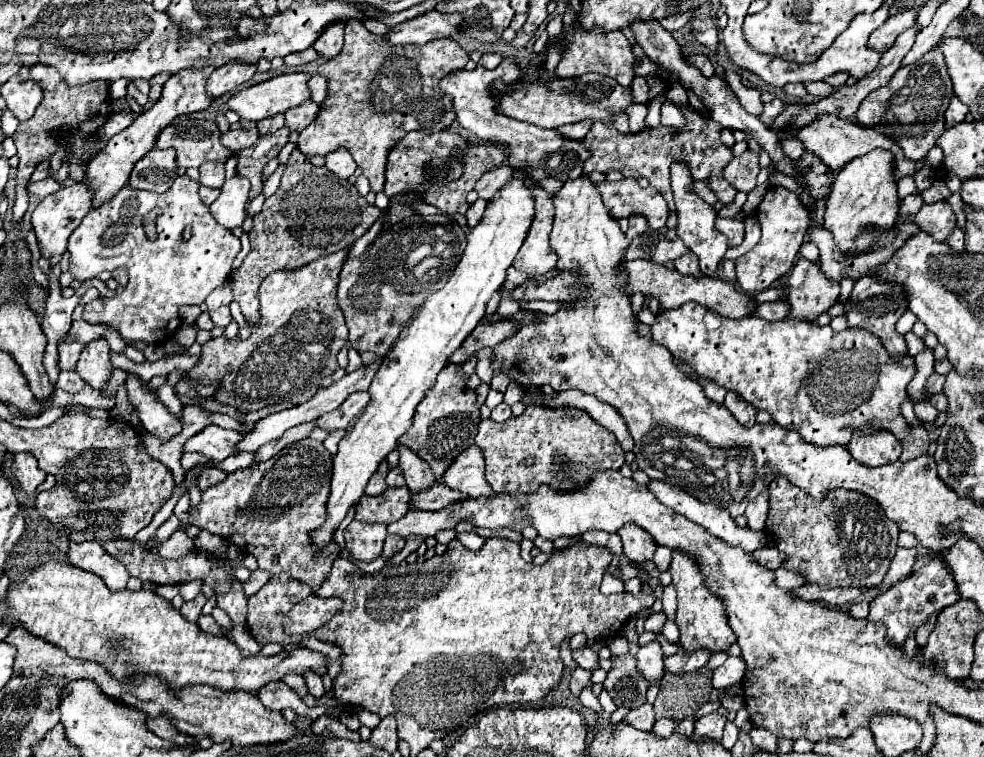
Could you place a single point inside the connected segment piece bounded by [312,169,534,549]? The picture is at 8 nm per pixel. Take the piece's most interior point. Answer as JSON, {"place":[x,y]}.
{"place":[437,329]}

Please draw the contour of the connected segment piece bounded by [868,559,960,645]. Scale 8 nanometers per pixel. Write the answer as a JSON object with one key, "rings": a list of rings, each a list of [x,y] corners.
{"rings":[[[932,559],[928,565],[922,569],[914,571],[908,579],[900,581],[880,597],[876,597],[870,603],[870,621],[880,621],[886,625],[888,633],[886,639],[894,645],[902,645],[910,631],[916,631],[932,613],[940,613],[944,607],[960,601],[958,589],[954,587],[954,579],[950,579],[950,571],[938,563],[938,559]]]}

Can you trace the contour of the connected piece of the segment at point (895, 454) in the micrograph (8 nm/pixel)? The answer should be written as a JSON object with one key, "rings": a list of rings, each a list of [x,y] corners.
{"rings":[[[876,431],[872,435],[856,433],[848,445],[848,451],[858,463],[864,463],[868,467],[880,467],[898,461],[902,445],[888,431]]]}

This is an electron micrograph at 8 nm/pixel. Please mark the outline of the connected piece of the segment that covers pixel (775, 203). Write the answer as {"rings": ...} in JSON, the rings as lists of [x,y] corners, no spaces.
{"rings":[[[784,187],[768,189],[768,193],[764,195],[762,203],[756,209],[756,217],[762,227],[762,237],[750,253],[742,255],[736,261],[738,285],[746,293],[760,293],[760,291],[768,289],[774,281],[784,277],[794,267],[800,245],[804,243],[804,237],[810,229],[810,215],[808,215],[806,207],[798,201],[798,197],[792,191],[788,191]]]}

